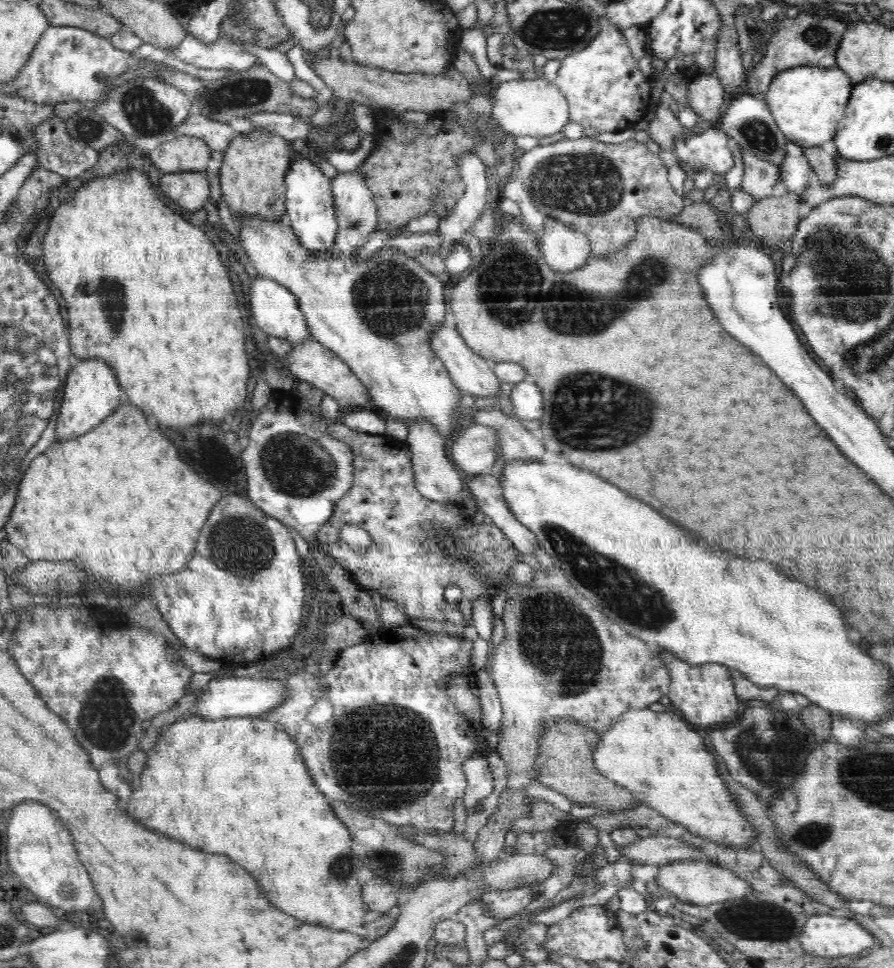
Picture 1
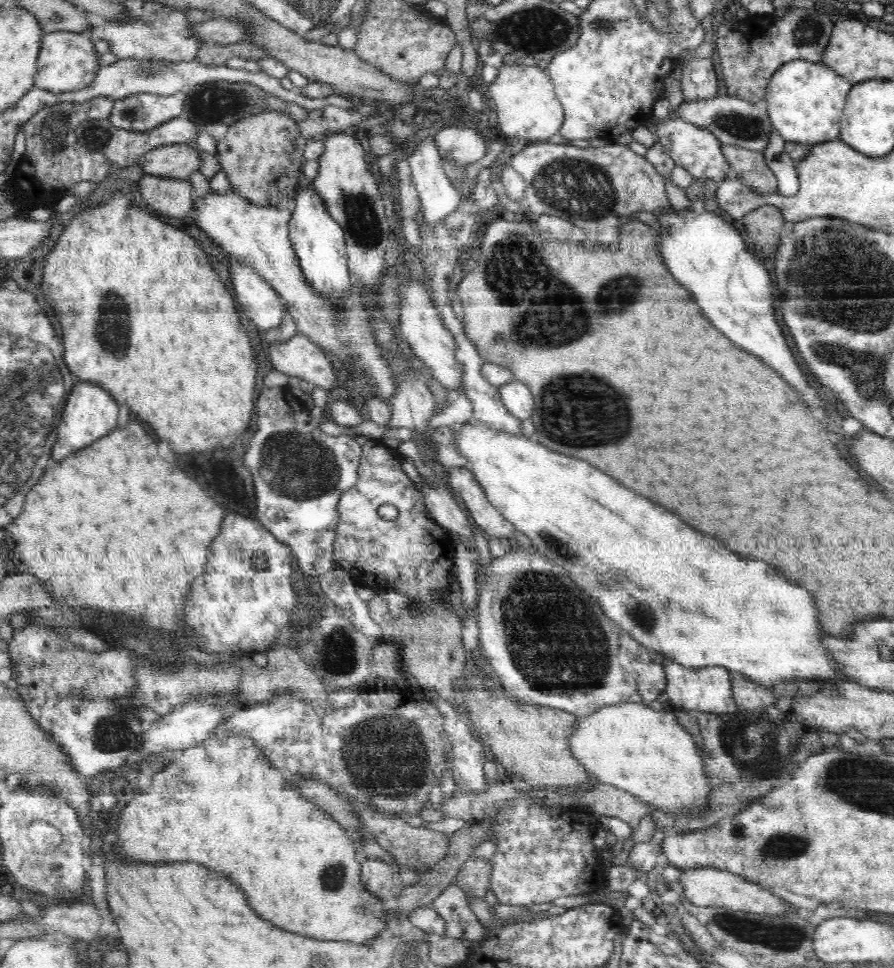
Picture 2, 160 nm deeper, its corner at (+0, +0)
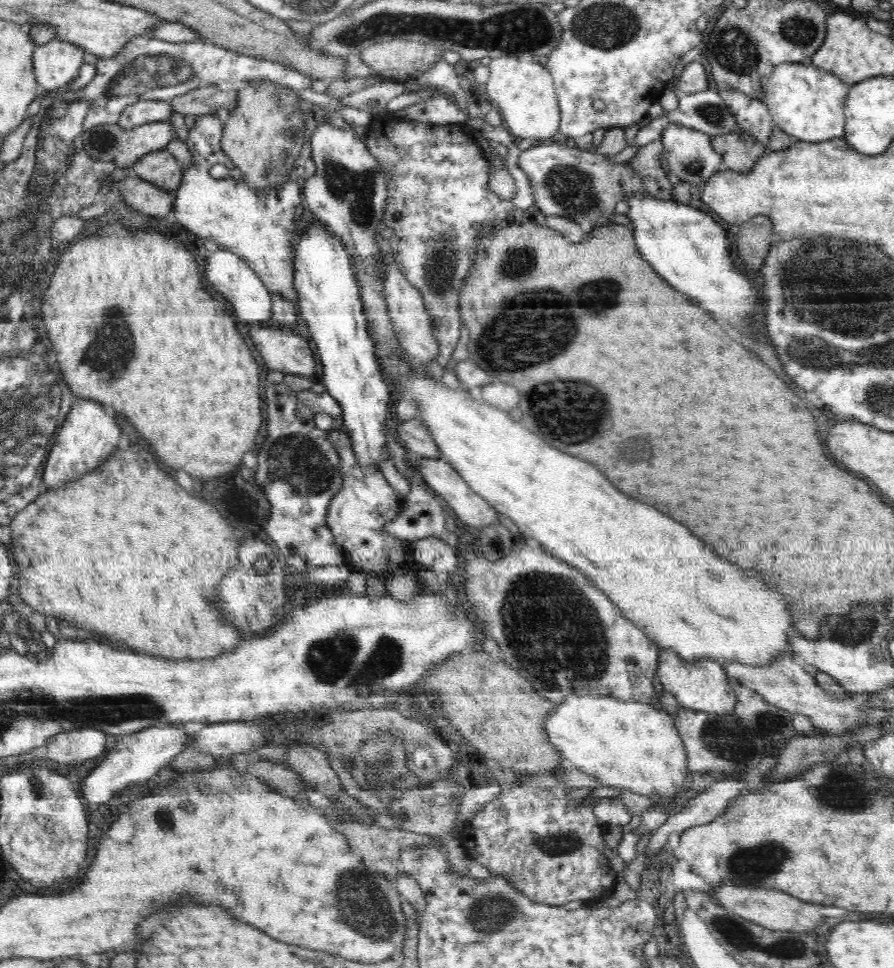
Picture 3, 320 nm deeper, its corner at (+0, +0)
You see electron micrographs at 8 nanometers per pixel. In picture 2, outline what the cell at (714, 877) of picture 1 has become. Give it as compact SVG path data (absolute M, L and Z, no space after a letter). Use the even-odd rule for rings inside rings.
M711 866L698 867L698 870L684 870L682 872L682 888L686 899L698 906L726 906L732 910L743 910L762 916L790 914L790 905L781 897L762 889L760 885L747 881L743 876Z

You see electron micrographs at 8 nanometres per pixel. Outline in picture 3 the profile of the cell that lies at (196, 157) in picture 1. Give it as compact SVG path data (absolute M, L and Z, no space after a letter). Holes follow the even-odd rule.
M159 149L145 154L130 170L142 180L152 181L162 189L176 190L183 179L184 169L167 149Z

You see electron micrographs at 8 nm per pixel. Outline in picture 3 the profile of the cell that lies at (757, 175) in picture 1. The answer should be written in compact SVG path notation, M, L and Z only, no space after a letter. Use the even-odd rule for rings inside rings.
M736 132L714 137L711 145L722 155L720 170L734 171L742 175L749 174L766 151L764 143Z

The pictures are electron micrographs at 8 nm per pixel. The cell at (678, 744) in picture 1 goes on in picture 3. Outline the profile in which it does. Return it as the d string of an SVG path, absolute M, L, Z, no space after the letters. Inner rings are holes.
M568 696L566 702L558 703L556 705L556 712L546 720L545 728L546 731L548 731L548 740L552 741L553 745L557 748L557 751L561 753L561 758L568 765L575 765L578 770L586 772L586 774L590 774L590 776L595 776L604 784L604 786L618 786L620 789L632 791L644 796L659 794L662 797L672 797L680 792L682 786L684 786L686 782L690 782L690 777L688 777L691 774L688 767L688 753L685 749L684 740L681 739L680 732L676 727L675 719L664 710L656 710L653 703L623 701L609 696Z

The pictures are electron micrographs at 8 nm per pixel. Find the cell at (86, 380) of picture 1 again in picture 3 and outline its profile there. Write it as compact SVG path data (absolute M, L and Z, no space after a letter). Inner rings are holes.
M80 397L79 403L68 410L67 416L59 426L59 433L51 452L47 455L45 471L42 473L47 490L86 472L107 456L108 452L112 452L110 448L118 448L120 428L114 422L114 416L116 414L110 406L100 406L100 401L88 397Z

